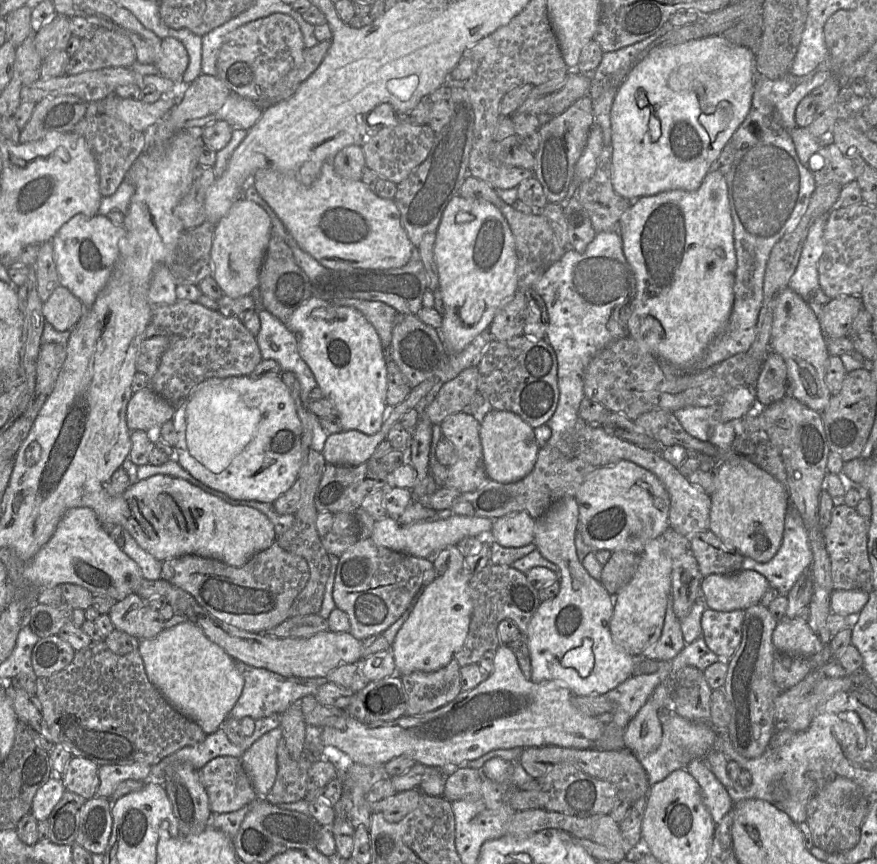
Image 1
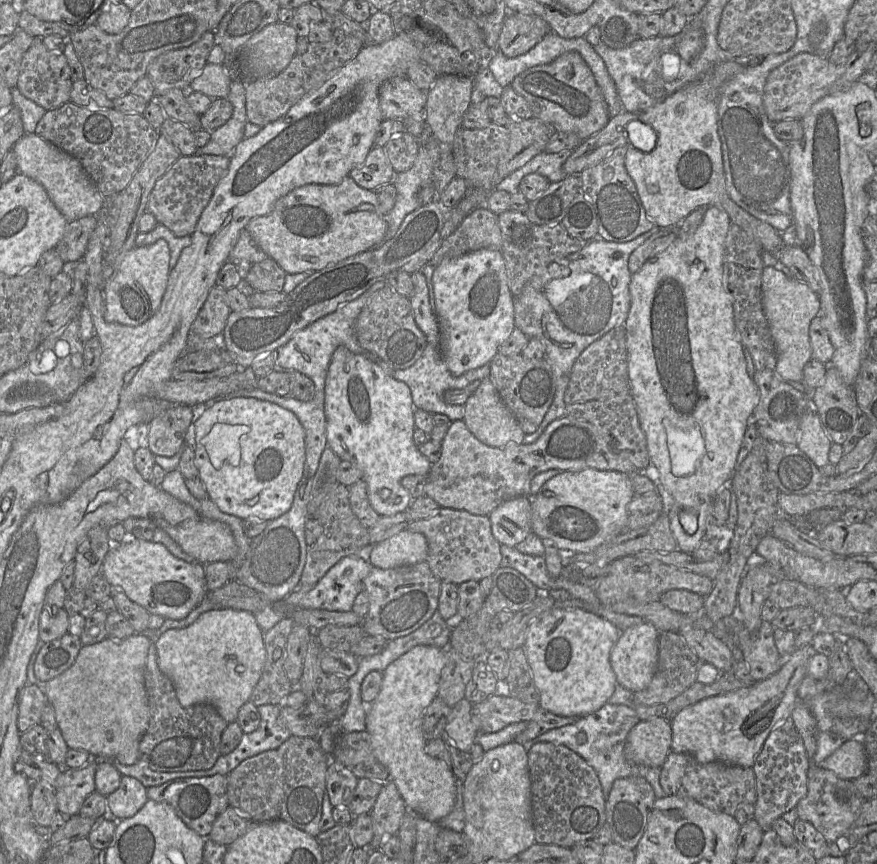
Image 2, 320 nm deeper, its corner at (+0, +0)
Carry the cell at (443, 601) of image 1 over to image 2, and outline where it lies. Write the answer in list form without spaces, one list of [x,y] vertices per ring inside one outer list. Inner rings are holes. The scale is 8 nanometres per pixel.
[[[418,645],[393,661],[383,671],[383,679],[377,698],[368,707],[366,731],[371,738],[371,747],[376,758],[389,772],[386,780],[395,783],[407,807],[418,816],[438,822],[448,815],[456,801],[456,777],[443,760],[438,760],[425,751],[426,741],[422,733],[424,712],[438,695],[442,670],[445,665],[445,649],[434,646]]]

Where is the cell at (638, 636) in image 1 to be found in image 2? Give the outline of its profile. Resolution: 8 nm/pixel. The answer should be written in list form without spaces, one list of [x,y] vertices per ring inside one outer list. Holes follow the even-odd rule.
[[[651,624],[622,631],[610,656],[617,683],[636,693],[649,686],[658,664],[659,631]]]

